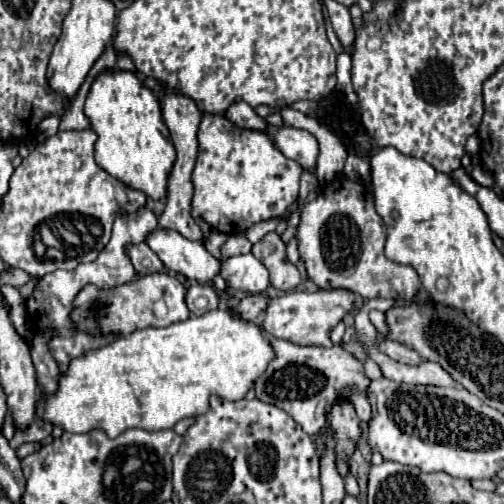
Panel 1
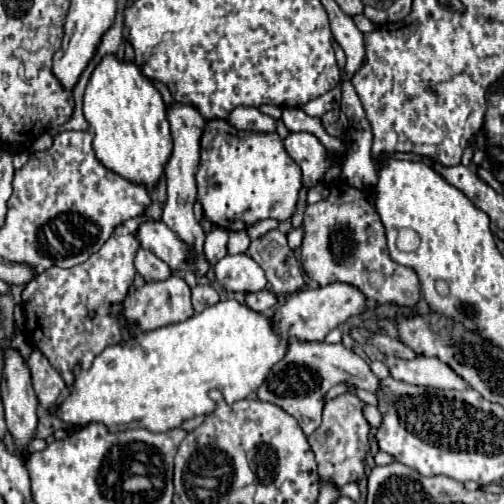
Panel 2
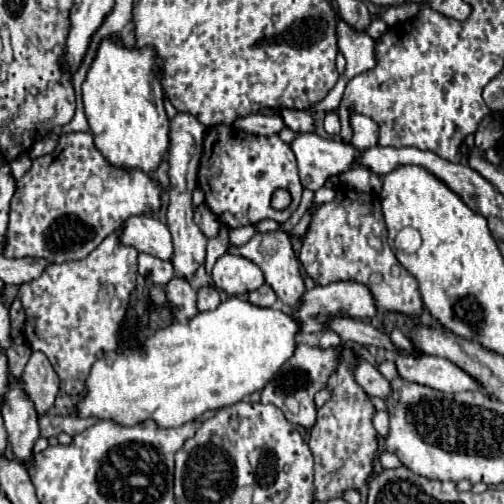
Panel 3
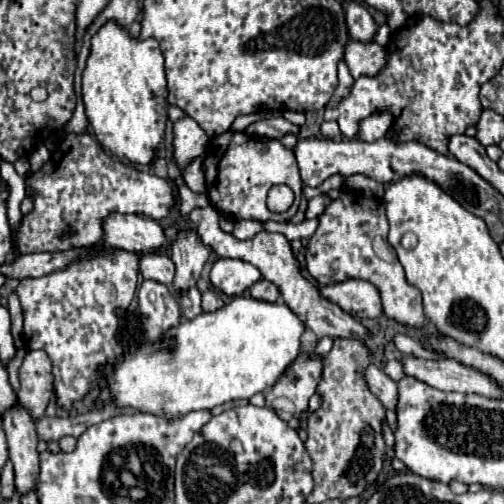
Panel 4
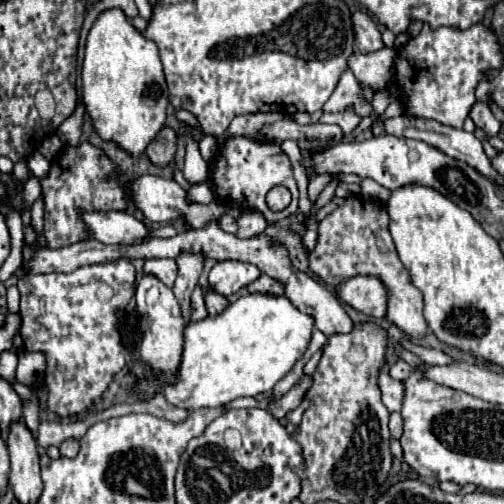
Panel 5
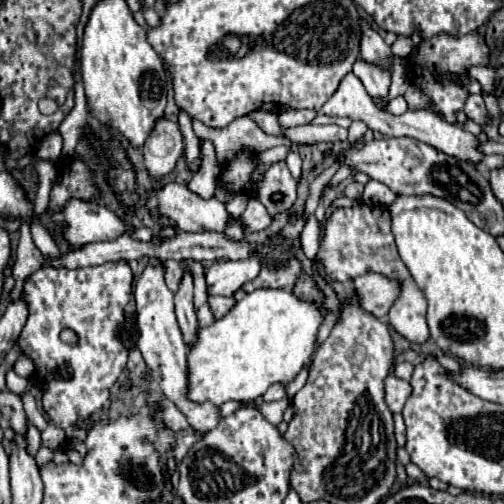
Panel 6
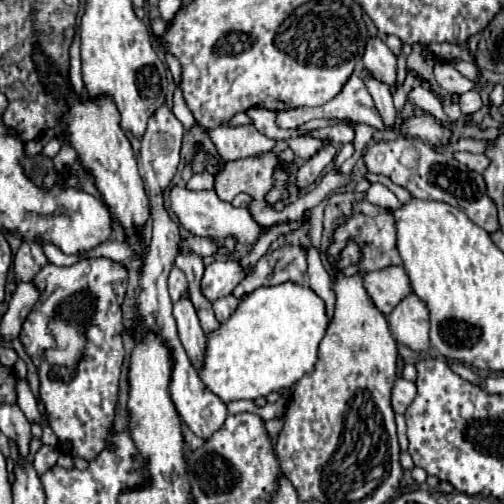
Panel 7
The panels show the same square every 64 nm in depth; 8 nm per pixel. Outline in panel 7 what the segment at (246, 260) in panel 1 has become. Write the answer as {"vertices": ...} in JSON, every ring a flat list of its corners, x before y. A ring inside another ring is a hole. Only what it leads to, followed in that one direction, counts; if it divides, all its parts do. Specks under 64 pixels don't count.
{"vertices":[[214,260,212,264,206,266,204,276,200,280,204,298,208,302,214,302,218,298,224,298,224,296,232,294,232,290,236,288,236,284,244,278,244,274,250,268,252,266,240,268,238,262,234,262,234,260]]}

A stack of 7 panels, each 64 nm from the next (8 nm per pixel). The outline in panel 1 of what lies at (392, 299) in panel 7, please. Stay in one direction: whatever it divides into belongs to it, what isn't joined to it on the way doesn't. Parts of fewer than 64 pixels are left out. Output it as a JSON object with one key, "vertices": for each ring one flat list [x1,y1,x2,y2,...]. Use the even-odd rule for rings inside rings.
{"vertices":[[342,288,318,290,318,292,286,292,280,298,270,300,262,328,268,336,290,340,300,346,332,346,330,330,348,314,356,310,356,294]]}

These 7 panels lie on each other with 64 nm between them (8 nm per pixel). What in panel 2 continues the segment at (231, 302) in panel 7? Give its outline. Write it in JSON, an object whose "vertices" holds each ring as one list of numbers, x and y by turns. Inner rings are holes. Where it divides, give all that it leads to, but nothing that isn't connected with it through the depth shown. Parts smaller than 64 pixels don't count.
{"vertices":[[196,286,192,290,192,306,194,312,202,312,206,306,218,304,218,292,212,286]]}

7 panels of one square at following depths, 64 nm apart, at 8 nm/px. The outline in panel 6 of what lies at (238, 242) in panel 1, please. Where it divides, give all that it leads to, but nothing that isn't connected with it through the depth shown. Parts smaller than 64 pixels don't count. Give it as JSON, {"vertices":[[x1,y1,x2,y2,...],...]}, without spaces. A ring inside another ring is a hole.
{"vertices":[[250,195,248,208,242,214,242,222,244,222,244,230,246,234,250,232,260,232,264,228,268,228,272,224,272,216,268,216,268,210,264,208,264,204,260,204,260,200,253,195]]}

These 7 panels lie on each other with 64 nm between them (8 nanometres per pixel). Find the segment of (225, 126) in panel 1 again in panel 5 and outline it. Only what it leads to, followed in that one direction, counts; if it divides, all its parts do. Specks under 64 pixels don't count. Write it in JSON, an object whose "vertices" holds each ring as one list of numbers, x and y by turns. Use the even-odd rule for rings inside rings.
{"vertices":[[228,138,216,154,216,160,212,162,210,168,210,180,212,180,212,190,216,192,216,200,224,204,238,204,244,210,260,210,266,220,278,222,288,218,298,210,298,186,292,176,292,166,288,156,282,152,282,148,274,142,254,142,248,138],[274,186,286,186,292,194,290,206,286,206,282,212,272,212,266,204,266,194]]}

